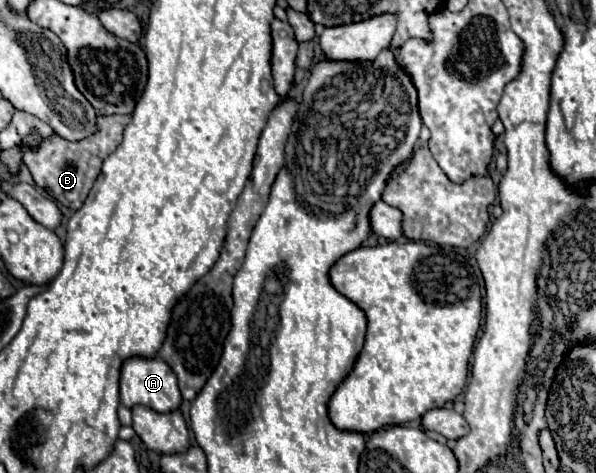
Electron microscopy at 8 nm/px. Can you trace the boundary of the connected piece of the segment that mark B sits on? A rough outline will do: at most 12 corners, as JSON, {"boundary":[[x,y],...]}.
{"boundary":[[100,116],[80,142],[26,152],[38,188],[72,210],[120,146],[130,116]]}

